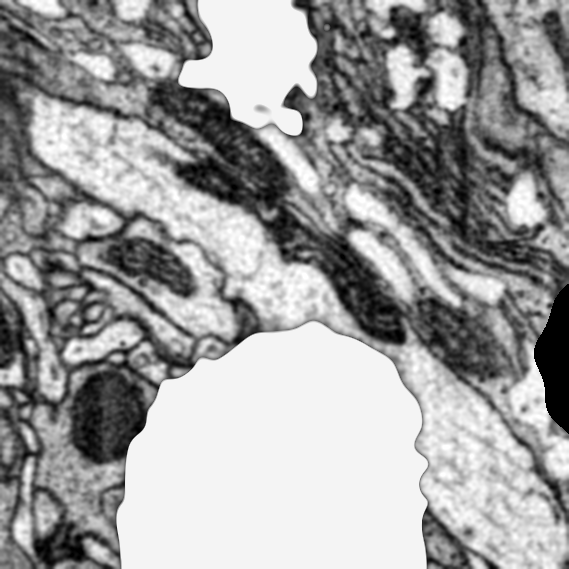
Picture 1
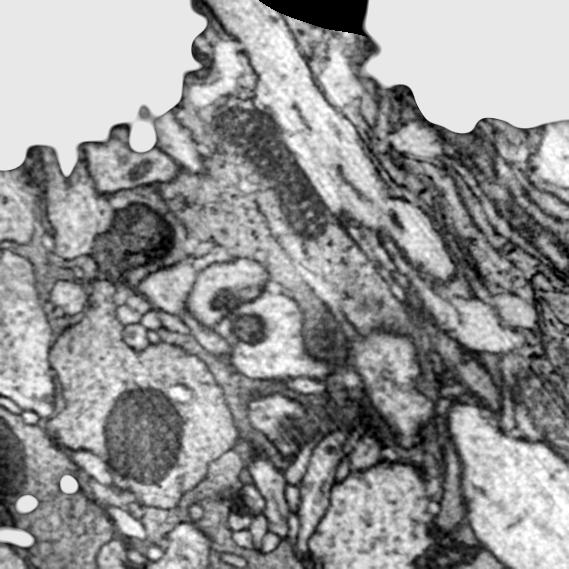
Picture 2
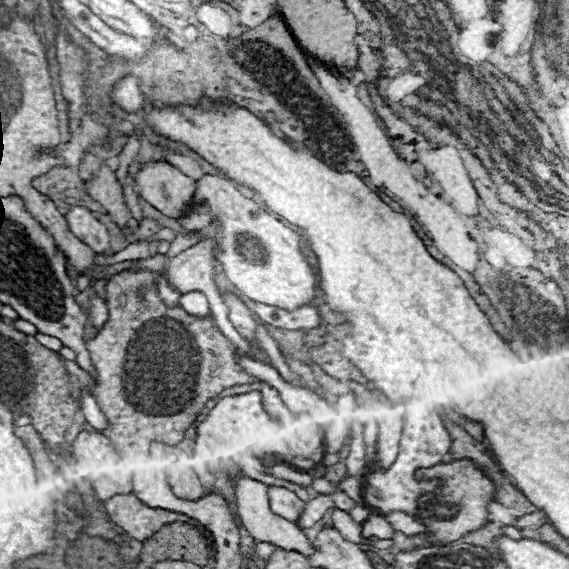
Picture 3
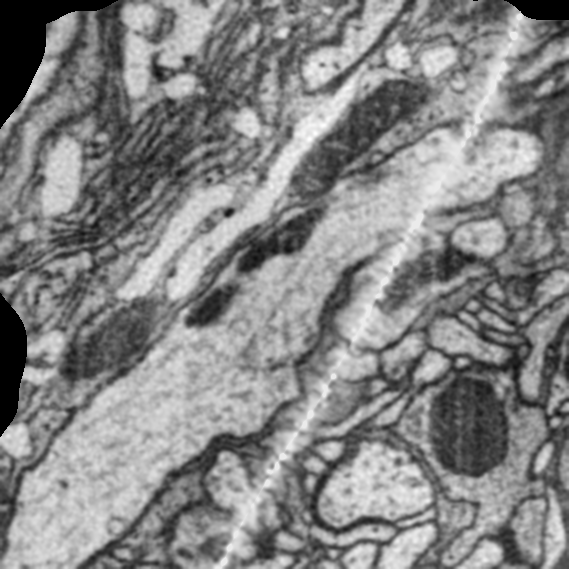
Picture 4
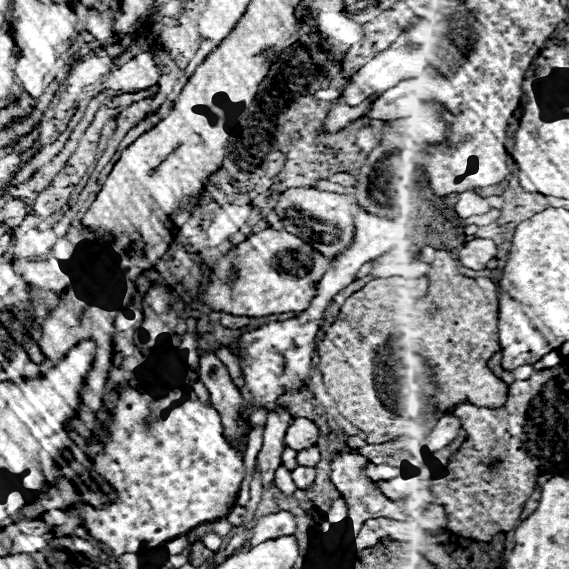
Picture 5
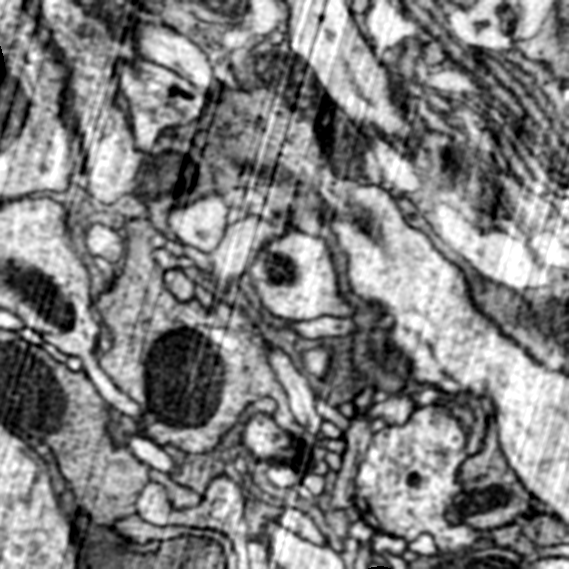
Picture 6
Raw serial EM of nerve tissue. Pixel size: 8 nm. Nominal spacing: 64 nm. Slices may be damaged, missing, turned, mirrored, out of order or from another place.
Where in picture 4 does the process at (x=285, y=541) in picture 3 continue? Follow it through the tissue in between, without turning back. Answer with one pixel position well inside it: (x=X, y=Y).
(x=397, y=558)

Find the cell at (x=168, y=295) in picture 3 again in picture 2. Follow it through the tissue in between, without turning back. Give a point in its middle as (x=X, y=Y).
(x=136, y=336)

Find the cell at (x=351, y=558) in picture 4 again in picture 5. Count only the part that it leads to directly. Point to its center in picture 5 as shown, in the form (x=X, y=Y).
(x=280, y=524)

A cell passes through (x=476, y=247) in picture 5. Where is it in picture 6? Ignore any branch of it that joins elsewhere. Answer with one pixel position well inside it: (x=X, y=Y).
(x=101, y=240)

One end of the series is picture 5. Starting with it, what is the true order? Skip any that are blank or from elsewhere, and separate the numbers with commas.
5, 2, 6, 3, 4, 1

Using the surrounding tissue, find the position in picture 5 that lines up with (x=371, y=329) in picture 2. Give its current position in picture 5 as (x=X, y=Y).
(x=182, y=262)

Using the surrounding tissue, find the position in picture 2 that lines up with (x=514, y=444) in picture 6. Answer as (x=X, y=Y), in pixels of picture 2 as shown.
(x=472, y=504)

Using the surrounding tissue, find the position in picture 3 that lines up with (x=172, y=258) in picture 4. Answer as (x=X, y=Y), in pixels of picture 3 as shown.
(x=467, y=225)

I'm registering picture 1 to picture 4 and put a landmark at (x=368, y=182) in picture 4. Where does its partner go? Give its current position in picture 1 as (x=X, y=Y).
(x=221, y=187)

